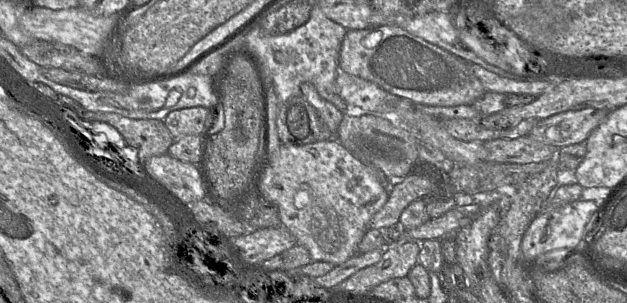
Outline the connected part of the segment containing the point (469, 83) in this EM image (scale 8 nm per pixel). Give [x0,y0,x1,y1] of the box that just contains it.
[339,26,484,106]

